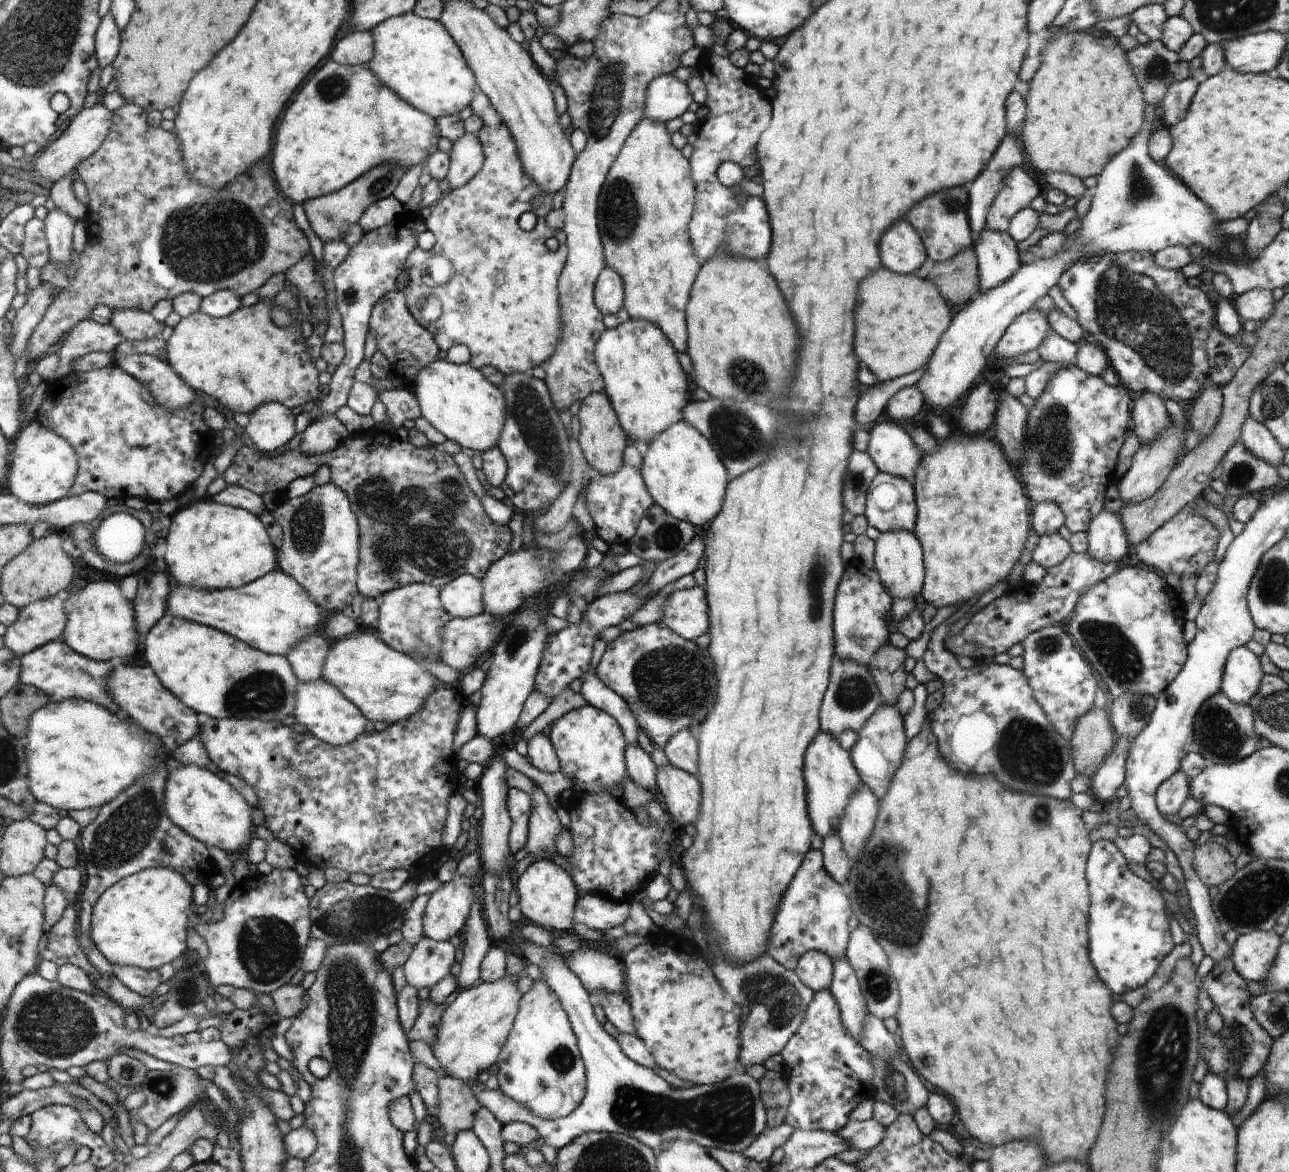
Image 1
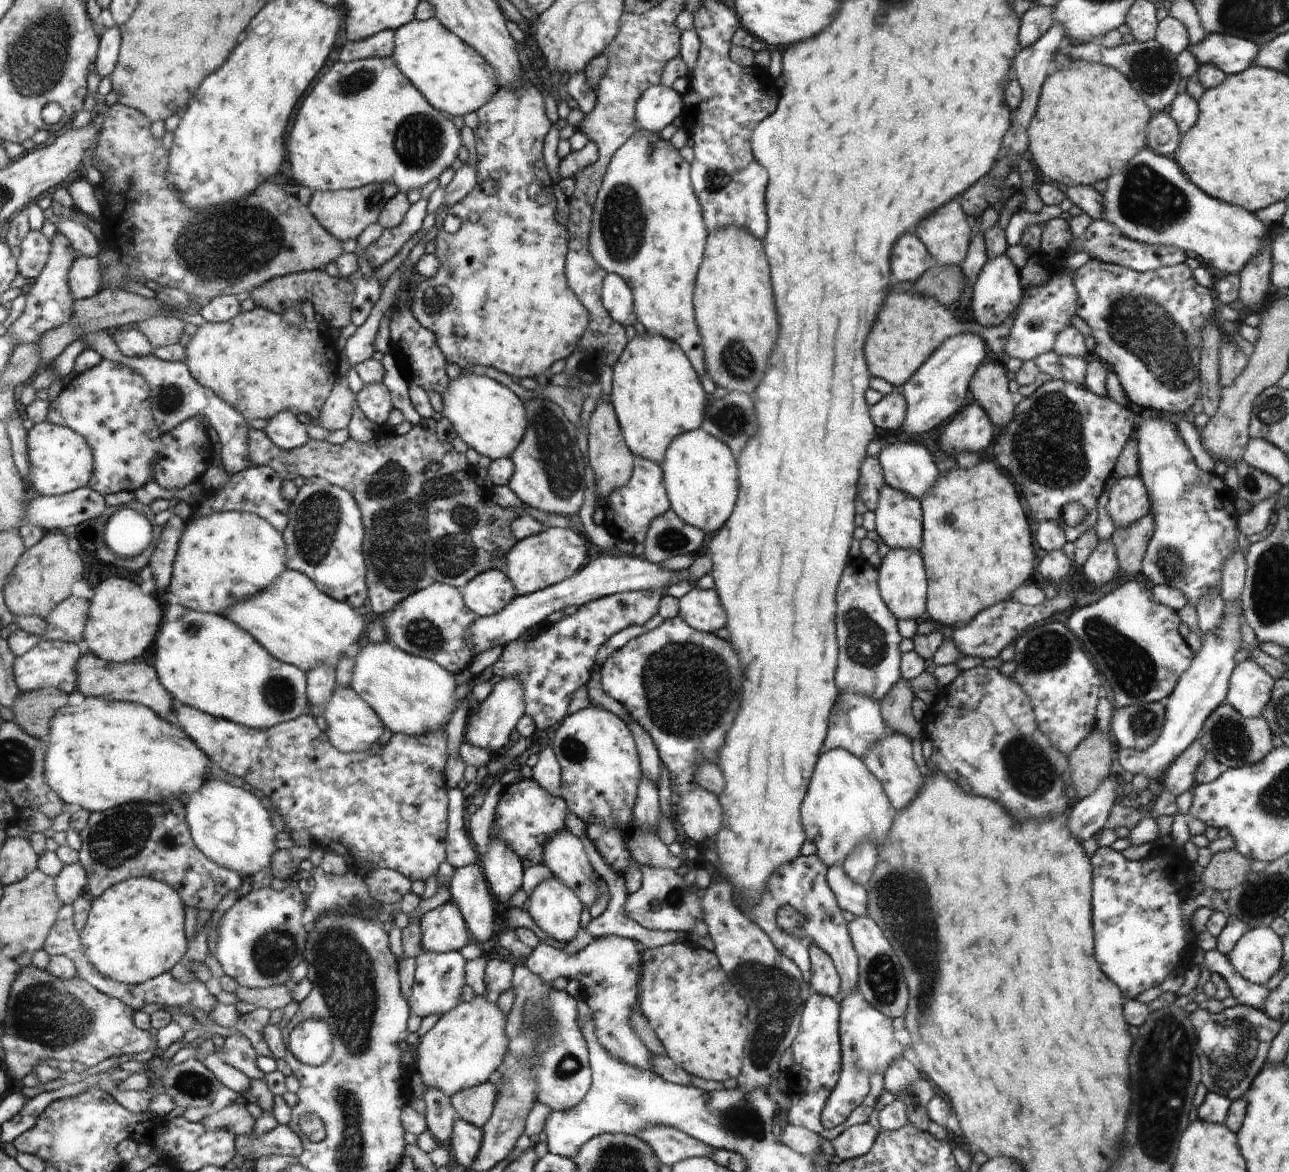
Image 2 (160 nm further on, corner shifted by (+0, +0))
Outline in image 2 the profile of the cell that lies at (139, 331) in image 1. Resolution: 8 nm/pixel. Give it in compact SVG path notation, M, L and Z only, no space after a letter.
M174 315L169 317L157 316L142 321L136 326L144 334L147 334L155 347L165 347L179 342L180 336L184 333L186 322Z

